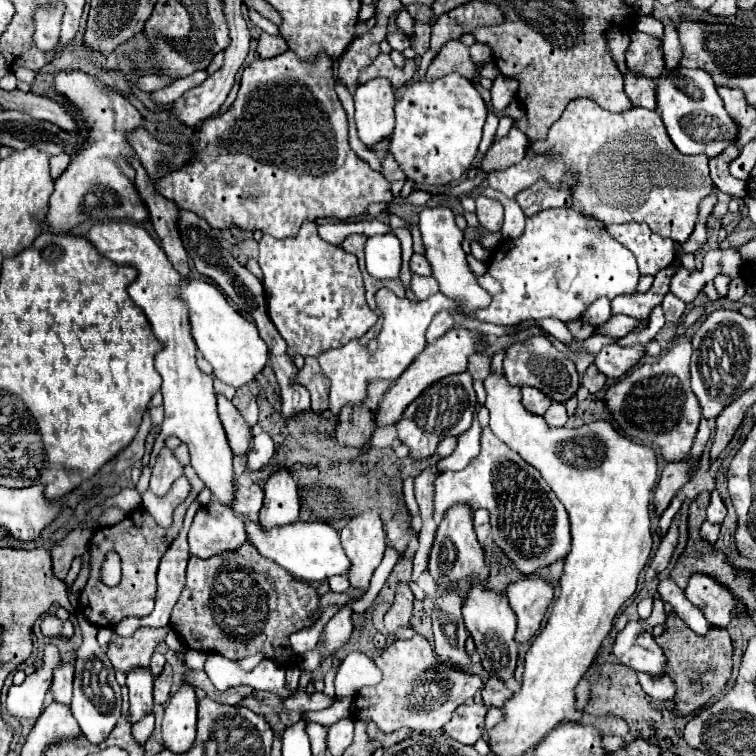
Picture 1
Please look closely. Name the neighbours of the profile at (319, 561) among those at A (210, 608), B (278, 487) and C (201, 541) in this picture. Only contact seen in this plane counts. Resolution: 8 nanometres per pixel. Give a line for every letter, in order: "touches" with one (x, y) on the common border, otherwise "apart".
A: touches (275, 562)
B: touches (274, 527)
C: touches (245, 528)

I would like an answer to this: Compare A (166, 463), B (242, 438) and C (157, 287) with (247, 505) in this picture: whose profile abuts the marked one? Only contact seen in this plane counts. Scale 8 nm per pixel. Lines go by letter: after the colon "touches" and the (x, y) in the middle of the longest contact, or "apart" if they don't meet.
A: apart
B: apart
C: touches (232, 496)

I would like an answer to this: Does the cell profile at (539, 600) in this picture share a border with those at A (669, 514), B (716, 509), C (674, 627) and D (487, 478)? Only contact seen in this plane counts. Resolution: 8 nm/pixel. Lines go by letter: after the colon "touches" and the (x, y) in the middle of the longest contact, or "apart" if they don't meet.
A: apart
B: apart
C: apart
D: touches (529, 576)

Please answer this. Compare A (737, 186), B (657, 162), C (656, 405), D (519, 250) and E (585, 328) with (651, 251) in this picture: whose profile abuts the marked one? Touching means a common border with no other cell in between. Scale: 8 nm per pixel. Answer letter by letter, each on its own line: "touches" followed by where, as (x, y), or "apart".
A: apart
B: touches (644, 223)
C: apart
D: touches (623, 245)
E: apart

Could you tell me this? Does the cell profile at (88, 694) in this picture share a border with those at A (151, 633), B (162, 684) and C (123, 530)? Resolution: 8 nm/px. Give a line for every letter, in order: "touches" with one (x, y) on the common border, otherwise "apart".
A: touches (108, 660)
B: apart
C: touches (87, 617)

